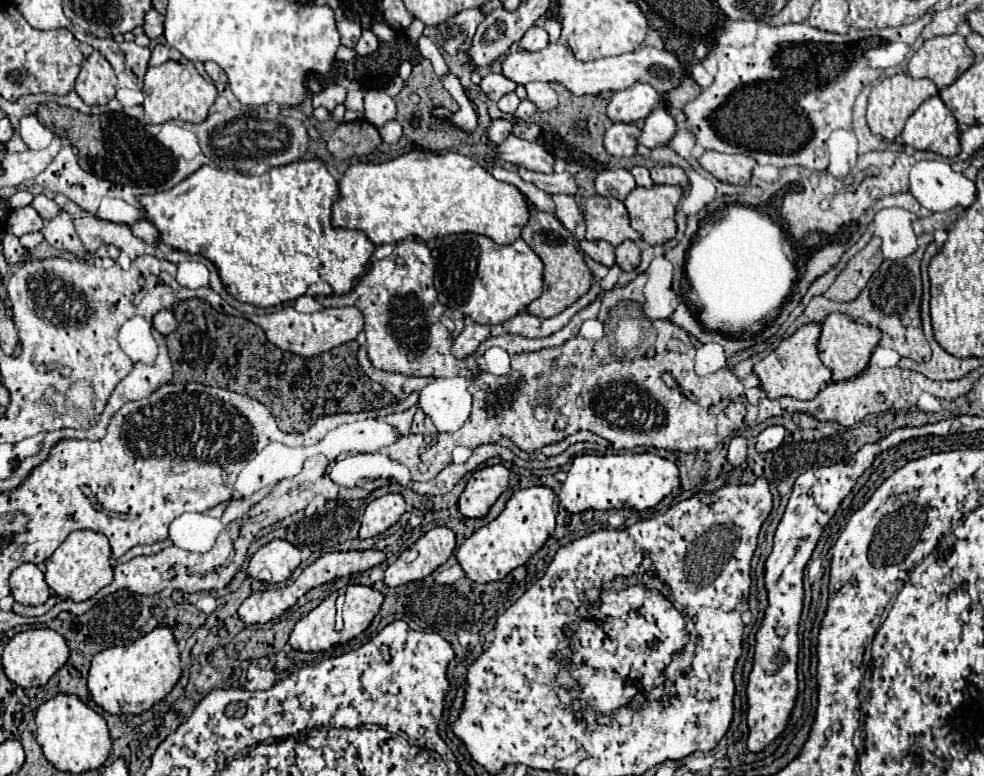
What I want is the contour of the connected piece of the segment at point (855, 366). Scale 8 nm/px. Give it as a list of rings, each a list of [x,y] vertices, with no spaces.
[[[839,312],[831,314],[821,326],[823,326],[823,334],[821,334],[821,340],[819,340],[819,356],[821,356],[823,364],[827,368],[831,368],[835,382],[855,378],[859,372],[863,372],[869,366],[871,352],[875,350],[875,346],[881,340],[879,328],[859,324],[859,322],[851,320],[849,316],[843,316]]]

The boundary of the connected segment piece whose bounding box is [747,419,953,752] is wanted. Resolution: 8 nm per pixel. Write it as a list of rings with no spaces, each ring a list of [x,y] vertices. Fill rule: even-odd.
[[[942,420],[921,427],[904,427],[894,430],[881,442],[865,444],[859,452],[849,460],[833,466],[821,466],[803,472],[797,476],[793,484],[793,492],[787,504],[787,510],[777,526],[773,538],[773,550],[765,562],[765,588],[767,588],[767,608],[759,630],[755,634],[755,656],[753,656],[753,670],[747,682],[747,746],[751,752],[761,752],[769,746],[787,724],[787,718],[795,706],[797,698],[797,652],[799,652],[799,618],[803,608],[803,568],[811,558],[811,552],[817,546],[817,540],[833,518],[835,510],[843,502],[843,498],[851,492],[857,478],[871,468],[875,458],[903,441],[935,434],[945,436],[951,429],[953,420]]]

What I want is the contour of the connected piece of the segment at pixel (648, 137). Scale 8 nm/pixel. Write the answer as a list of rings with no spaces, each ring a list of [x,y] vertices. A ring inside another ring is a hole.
[[[659,108],[653,110],[647,118],[645,118],[645,126],[643,126],[643,134],[639,138],[639,142],[647,148],[661,148],[665,144],[669,144],[669,140],[675,136],[677,132],[677,124],[673,120],[673,116]]]

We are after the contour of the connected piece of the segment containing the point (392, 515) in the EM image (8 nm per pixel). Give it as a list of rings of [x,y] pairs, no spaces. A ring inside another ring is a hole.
[[[385,494],[373,500],[363,514],[359,538],[373,538],[385,532],[403,516],[403,512],[405,512],[405,500],[401,494]]]

